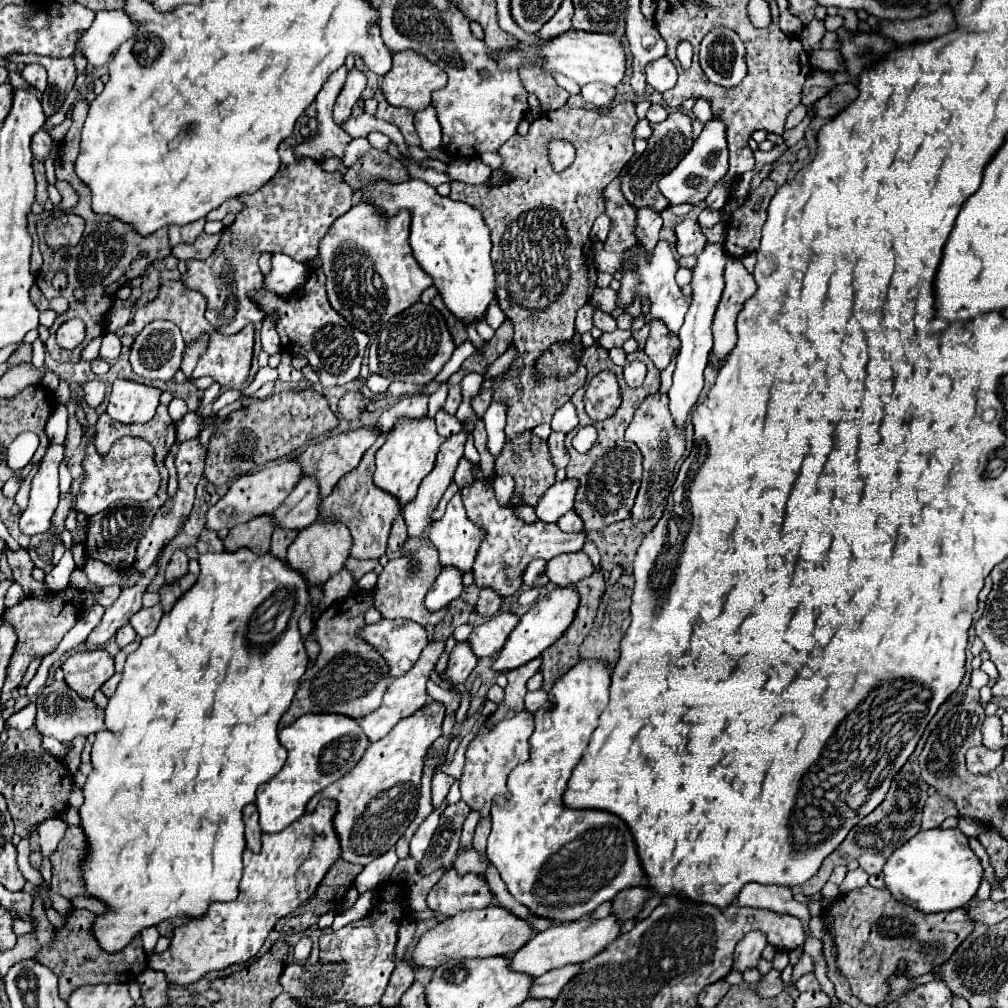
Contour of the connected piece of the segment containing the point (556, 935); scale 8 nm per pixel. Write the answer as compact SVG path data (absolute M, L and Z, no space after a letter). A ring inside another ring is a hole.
M608 915L604 919L578 919L578 923L564 923L564 925L554 925L546 931L540 931L530 939L518 953L512 955L512 969L522 971L534 977L544 975L550 969L564 967L568 963L584 963L590 959L590 955L596 955L602 951L602 947L608 947L618 935L622 933L622 923L614 923L614 915Z

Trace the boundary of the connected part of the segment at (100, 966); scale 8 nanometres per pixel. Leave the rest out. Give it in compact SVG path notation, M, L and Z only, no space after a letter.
M76 909L68 915L68 923L56 933L56 943L52 947L42 949L36 959L52 969L58 979L60 979L60 997L66 1001L72 991L76 991L82 985L98 985L98 983L130 983L134 981L146 967L148 967L148 957L142 947L140 935L136 935L124 951L118 953L104 953L100 943L96 943L94 937L94 921L96 915L90 913L88 909Z

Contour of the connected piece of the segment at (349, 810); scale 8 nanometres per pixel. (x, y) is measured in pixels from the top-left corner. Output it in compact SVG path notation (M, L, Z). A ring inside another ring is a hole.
M428 701L414 715L402 719L386 737L374 741L358 765L342 779L338 779L338 783L332 783L318 793L318 801L322 795L338 801L334 827L342 843L342 859L368 865L370 861L384 855L390 847L394 847L396 841L404 835L414 819L414 807L418 809L422 759L428 747L442 735L440 727L444 721L444 711L446 707L442 703ZM392 787L394 795L384 795L384 791Z

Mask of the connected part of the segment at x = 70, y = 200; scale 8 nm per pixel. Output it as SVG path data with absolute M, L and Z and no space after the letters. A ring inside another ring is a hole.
M57 180L56 183L57 188L62 196L62 201L58 207L55 207L55 210L66 210L74 207L78 203L78 193L71 189L71 185L69 185L66 181Z

